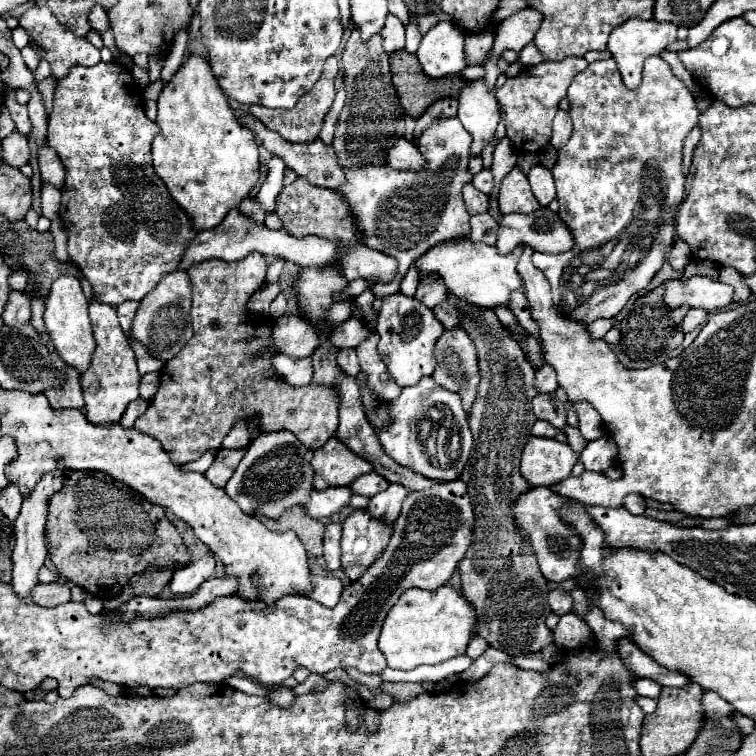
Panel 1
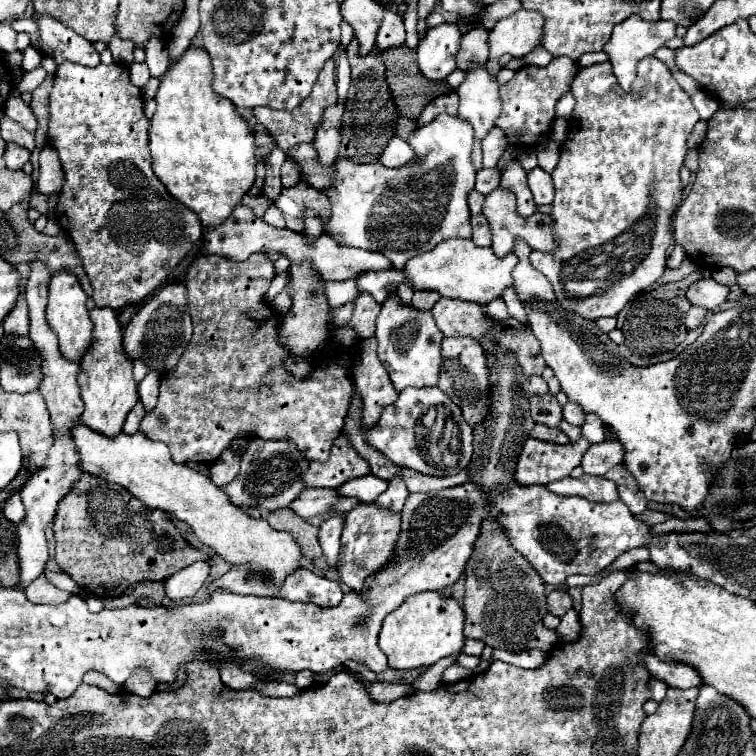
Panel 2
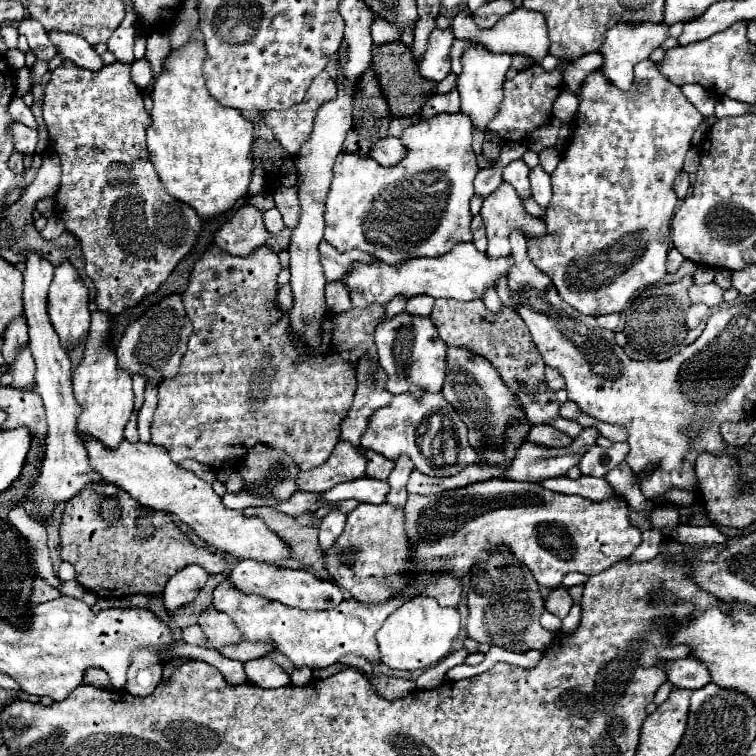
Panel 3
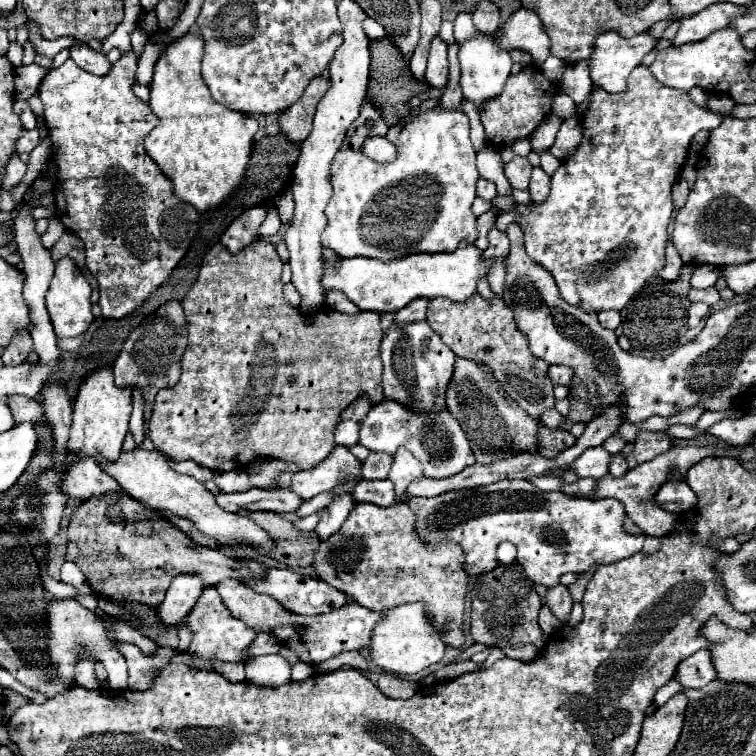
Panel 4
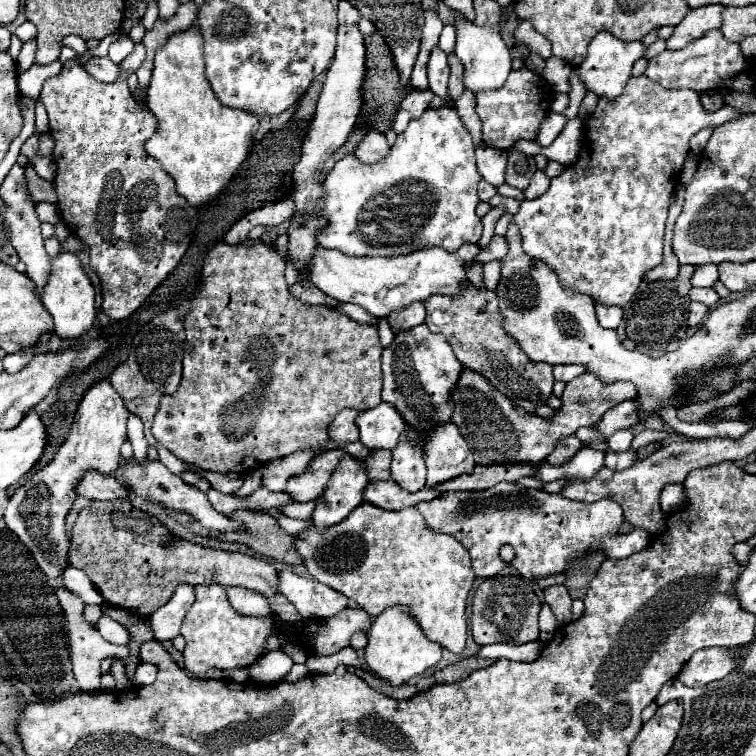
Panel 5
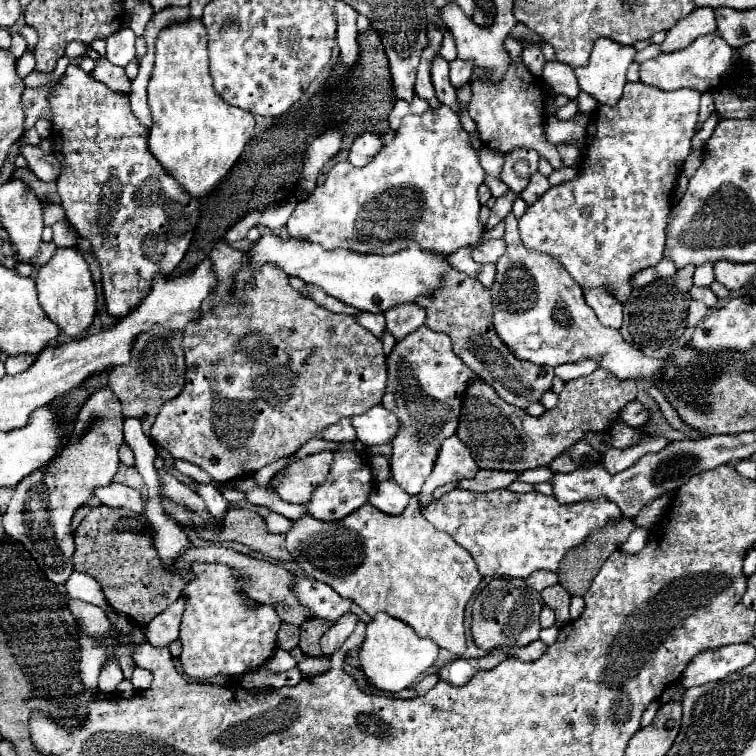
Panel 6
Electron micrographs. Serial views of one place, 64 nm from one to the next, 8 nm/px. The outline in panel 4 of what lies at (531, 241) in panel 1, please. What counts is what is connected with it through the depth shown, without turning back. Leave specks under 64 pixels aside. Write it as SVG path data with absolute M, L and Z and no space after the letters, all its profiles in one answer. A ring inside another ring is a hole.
M484 146L482 150L478 150L476 166L478 166L478 172L480 172L482 178L488 178L488 180L492 180L498 186L498 194L496 196L512 198L512 186L506 182L504 166L500 162L500 154L498 154L496 148ZM496 224L490 228L488 240L490 240L490 246L484 250L484 256L488 256L490 260L508 256L508 236L504 230L498 230Z

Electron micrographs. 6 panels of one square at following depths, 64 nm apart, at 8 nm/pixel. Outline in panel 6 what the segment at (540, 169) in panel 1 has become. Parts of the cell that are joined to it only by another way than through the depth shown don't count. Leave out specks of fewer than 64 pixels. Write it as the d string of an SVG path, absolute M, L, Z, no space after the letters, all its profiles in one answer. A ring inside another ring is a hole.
M534 172L534 174L530 176L530 184L520 192L520 198L522 198L526 204L532 204L532 202L536 202L548 188L550 188L548 178L542 176L540 172Z

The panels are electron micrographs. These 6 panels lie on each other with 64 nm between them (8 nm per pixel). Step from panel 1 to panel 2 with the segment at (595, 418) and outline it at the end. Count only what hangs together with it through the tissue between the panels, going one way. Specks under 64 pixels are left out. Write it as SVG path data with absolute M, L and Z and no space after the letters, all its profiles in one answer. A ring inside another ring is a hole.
M584 414L584 424L580 428L582 428L582 436L590 442L602 442L606 438L604 424L596 414Z

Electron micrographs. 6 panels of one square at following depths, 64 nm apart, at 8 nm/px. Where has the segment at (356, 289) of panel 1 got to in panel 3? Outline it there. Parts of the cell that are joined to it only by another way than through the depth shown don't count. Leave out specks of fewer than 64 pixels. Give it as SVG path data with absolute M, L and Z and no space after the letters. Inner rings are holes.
M328 282L326 284L326 302L328 302L330 312L344 312L344 310L352 308L348 290L344 286L346 284L342 284L342 282Z

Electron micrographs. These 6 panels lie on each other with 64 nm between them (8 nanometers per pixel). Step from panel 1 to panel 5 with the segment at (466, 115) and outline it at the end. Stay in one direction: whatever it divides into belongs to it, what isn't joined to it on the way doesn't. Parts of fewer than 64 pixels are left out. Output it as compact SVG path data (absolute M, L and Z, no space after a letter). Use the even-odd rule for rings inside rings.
M458 18L456 20L456 56L464 64L464 86L472 94L502 88L512 70L512 56L500 36L500 24L494 28L476 28L466 18Z

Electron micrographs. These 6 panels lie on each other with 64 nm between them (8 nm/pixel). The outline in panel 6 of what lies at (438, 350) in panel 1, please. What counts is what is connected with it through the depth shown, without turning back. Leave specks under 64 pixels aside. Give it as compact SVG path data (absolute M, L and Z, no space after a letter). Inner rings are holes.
M596 370L588 376L568 380L554 410L542 416L530 416L526 410L506 404L484 380L470 380L466 386L456 434L470 448L478 468L514 472L548 466L552 458L570 448L572 442L582 440L584 432L608 430L608 422L614 420L616 412L634 400L638 392L634 380L616 380L608 376L608 372Z

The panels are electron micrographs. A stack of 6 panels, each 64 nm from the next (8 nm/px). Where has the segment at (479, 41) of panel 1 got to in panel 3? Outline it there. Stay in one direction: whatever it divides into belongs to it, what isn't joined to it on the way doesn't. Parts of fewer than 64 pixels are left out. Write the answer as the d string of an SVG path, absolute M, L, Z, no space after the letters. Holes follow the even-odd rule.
M456 40L456 44L452 46L452 72L460 74L462 72L462 54L470 48L470 40Z

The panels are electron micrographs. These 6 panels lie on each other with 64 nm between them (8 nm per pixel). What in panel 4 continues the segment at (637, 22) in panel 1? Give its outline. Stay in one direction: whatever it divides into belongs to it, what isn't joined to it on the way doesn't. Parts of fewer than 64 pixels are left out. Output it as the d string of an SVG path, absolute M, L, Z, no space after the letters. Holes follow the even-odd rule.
M614 30L602 32L596 42L594 42L594 54L590 56L590 76L592 82L598 86L602 86L608 92L624 92L624 88L628 86L628 76L630 72L642 62L642 58L658 44L658 40L650 34L650 30L644 30L632 38L624 38Z

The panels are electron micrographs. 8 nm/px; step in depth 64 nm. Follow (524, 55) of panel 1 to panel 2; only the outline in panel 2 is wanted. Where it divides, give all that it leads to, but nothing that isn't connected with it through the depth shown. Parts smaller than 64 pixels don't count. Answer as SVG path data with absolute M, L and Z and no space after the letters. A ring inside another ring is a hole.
M534 48L530 54L524 56L524 62L532 64L532 66L544 66L550 60L552 60L552 56L548 56L548 52L544 52L544 48Z

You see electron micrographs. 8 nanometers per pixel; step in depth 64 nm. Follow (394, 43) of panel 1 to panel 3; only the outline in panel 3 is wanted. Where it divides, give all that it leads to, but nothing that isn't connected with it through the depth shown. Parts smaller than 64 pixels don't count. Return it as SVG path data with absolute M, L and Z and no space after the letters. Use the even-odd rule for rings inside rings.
M376 18L372 24L372 38L376 44L384 44L384 42L396 42L402 38L402 30L398 28L398 24L390 24L382 18Z

